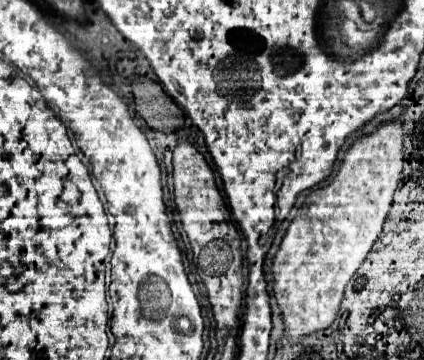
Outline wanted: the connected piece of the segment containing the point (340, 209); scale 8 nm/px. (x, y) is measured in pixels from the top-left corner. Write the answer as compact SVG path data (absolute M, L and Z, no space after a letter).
M396 118L380 124L380 128L376 128L372 134L354 140L354 144L346 150L346 156L340 162L340 170L334 174L330 184L308 194L306 204L300 208L298 216L290 222L286 236L274 256L272 272L274 272L274 294L286 324L286 336L292 342L298 342L302 336L312 334L316 330L328 328L334 322L348 280L358 270L372 244L378 240L406 162L402 126L404 122Z

